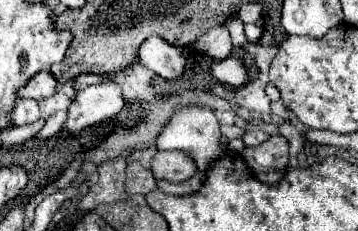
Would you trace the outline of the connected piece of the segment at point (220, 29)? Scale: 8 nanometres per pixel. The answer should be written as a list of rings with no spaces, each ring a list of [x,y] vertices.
[[[216,26],[210,28],[208,32],[204,32],[194,44],[192,50],[208,54],[214,60],[224,60],[230,56],[232,52],[232,40],[230,40],[230,32],[226,26]]]

